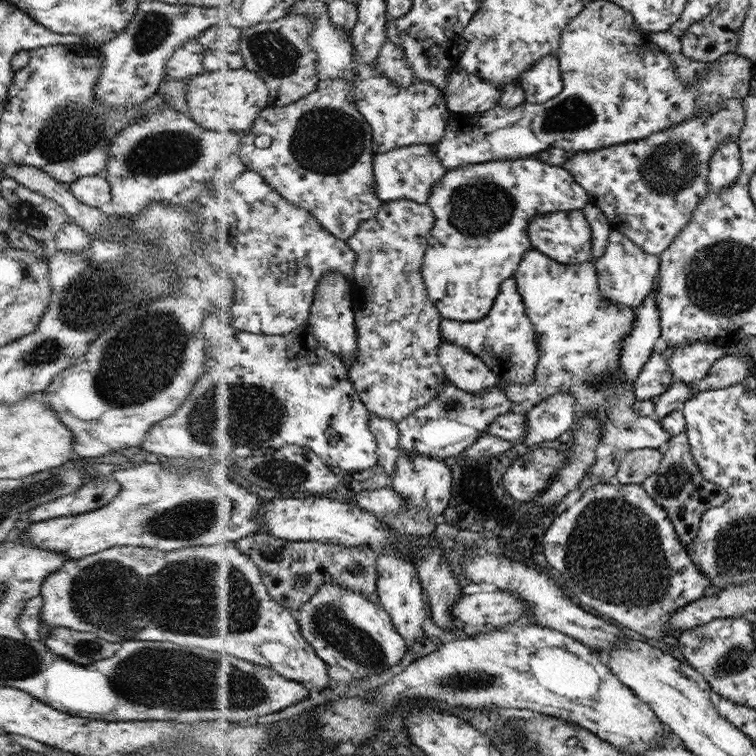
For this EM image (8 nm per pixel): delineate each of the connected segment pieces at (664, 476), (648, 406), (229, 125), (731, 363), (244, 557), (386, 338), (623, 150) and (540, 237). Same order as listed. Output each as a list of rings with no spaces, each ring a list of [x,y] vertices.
[[[686,431],[670,438],[668,449],[663,454],[658,470],[641,484],[654,501],[662,505],[662,508],[669,513],[670,521],[674,523],[674,531],[684,544],[691,543],[697,538],[705,512],[726,503],[729,495],[726,488],[714,484],[702,476],[702,472],[692,456]]]
[[[658,338],[657,344],[654,344],[652,356],[650,356],[643,372],[634,384],[634,394],[637,398],[633,408],[640,416],[646,416],[651,419],[656,419],[656,398],[666,392],[674,381],[668,362],[662,356],[664,349],[666,349],[664,339]]]
[[[246,67],[236,70],[204,71],[187,81],[185,100],[190,116],[202,128],[214,131],[247,132],[269,107],[272,89],[260,73]]]
[[[724,356],[714,363],[709,375],[701,381],[689,383],[694,393],[710,392],[734,385],[748,377],[751,370],[750,360],[742,356]]]
[[[220,543],[218,545],[178,548],[178,550],[172,550],[172,552],[158,551],[154,548],[121,547],[116,545],[112,548],[106,548],[106,550],[102,552],[97,552],[80,559],[68,559],[56,572],[51,572],[44,578],[39,595],[44,600],[40,618],[42,618],[42,622],[46,622],[46,626],[51,629],[62,626],[62,628],[72,628],[80,632],[92,632],[96,634],[96,636],[100,636],[100,638],[104,638],[104,640],[110,642],[116,642],[116,644],[122,644],[122,642],[128,642],[130,640],[150,640],[154,643],[167,642],[188,648],[196,647],[212,652],[230,653],[236,657],[242,657],[244,660],[254,661],[256,664],[272,667],[276,669],[276,671],[281,672],[285,677],[289,677],[290,680],[310,682],[310,684],[313,684],[319,690],[326,690],[326,688],[332,686],[328,661],[318,654],[316,647],[304,636],[304,631],[302,631],[302,625],[300,624],[297,613],[293,612],[290,608],[286,608],[286,606],[282,606],[278,600],[274,600],[268,585],[265,583],[265,578],[262,576],[259,564],[253,557],[243,553],[242,549],[238,548],[237,543]]]
[[[414,200],[385,202],[380,214],[362,223],[360,231],[348,241],[357,250],[357,278],[353,283],[354,307],[360,331],[358,362],[350,368],[351,379],[356,383],[370,411],[401,423],[414,412],[426,407],[442,391],[447,373],[441,362],[442,320],[444,315],[429,294],[424,267],[429,254],[430,237],[438,217],[430,203]]]
[[[732,98],[726,100],[718,112],[708,116],[708,110],[704,116],[692,116],[686,122],[668,128],[664,132],[658,132],[644,140],[618,144],[608,148],[600,148],[590,152],[571,152],[570,158],[562,165],[574,175],[585,189],[592,202],[604,212],[612,229],[622,232],[624,236],[632,240],[643,252],[650,255],[662,255],[673,244],[673,241],[681,235],[686,224],[693,218],[693,212],[698,203],[702,202],[709,188],[709,164],[718,150],[718,145],[724,139],[737,141],[744,126],[745,111],[744,98]]]
[[[583,209],[570,210],[566,212],[552,212],[538,216],[529,227],[526,228],[531,238],[533,249],[545,253],[561,264],[571,266],[582,262],[594,262],[592,255],[593,232],[589,221],[585,218]]]

